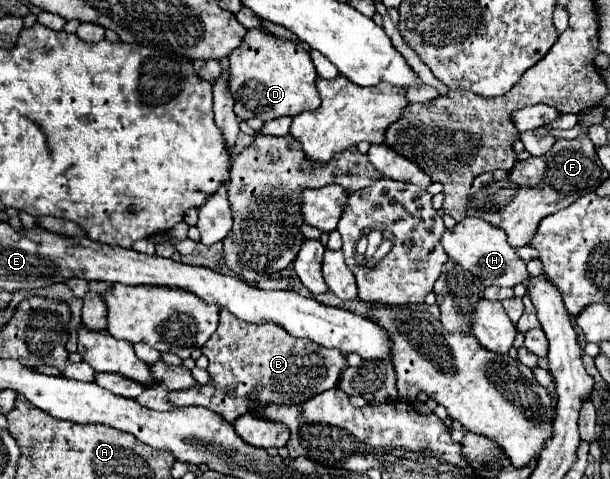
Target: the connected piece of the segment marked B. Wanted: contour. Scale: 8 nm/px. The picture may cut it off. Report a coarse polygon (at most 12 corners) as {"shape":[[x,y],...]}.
{"shape":[[220,310],[212,382],[174,406],[228,422],[334,388],[346,358]]}

